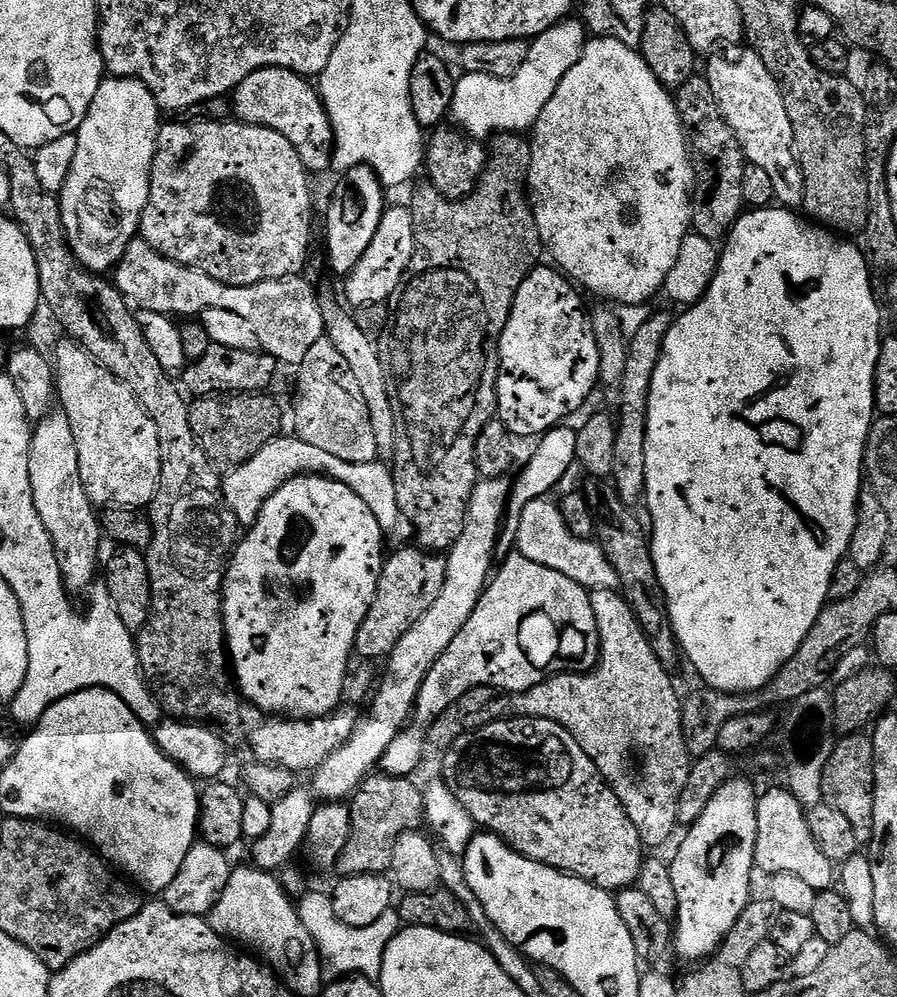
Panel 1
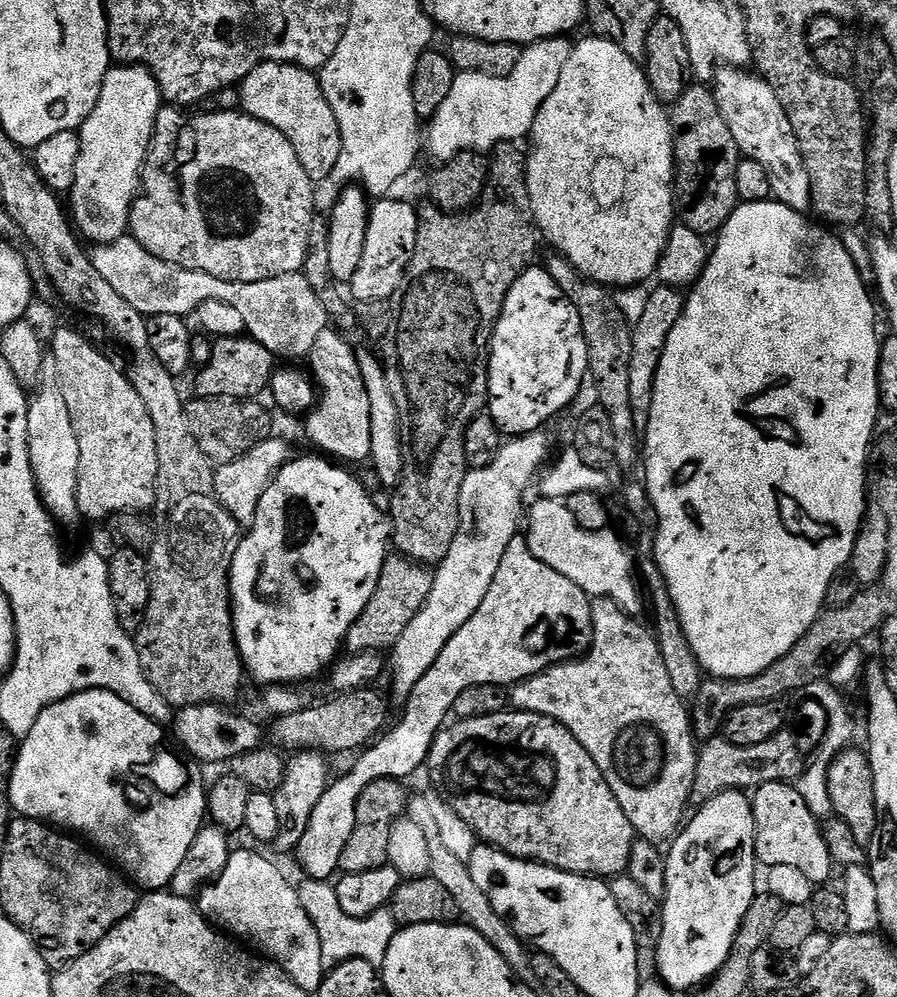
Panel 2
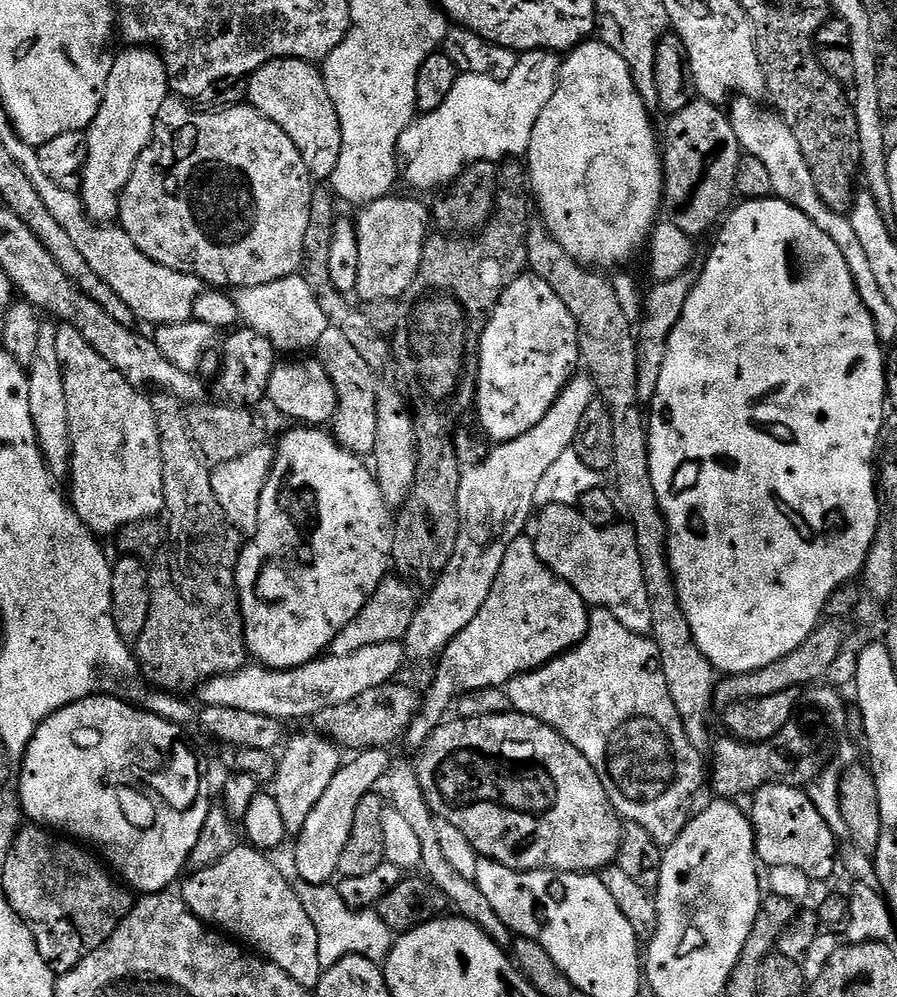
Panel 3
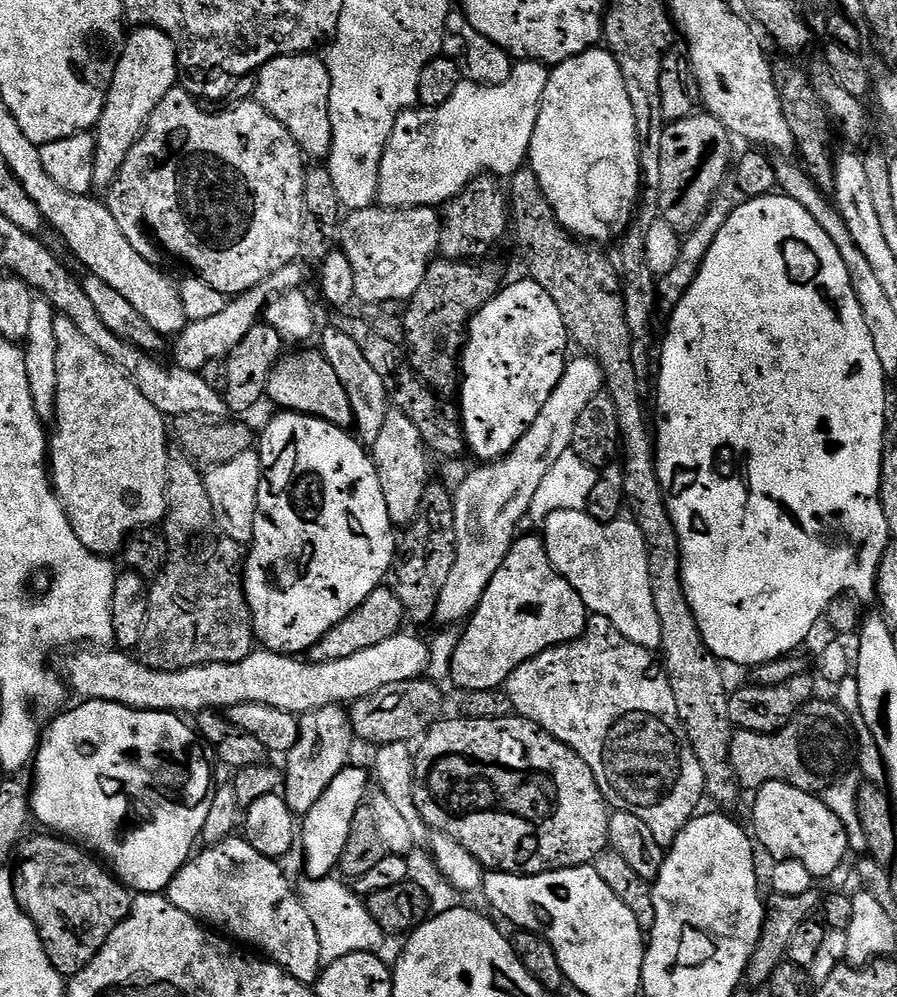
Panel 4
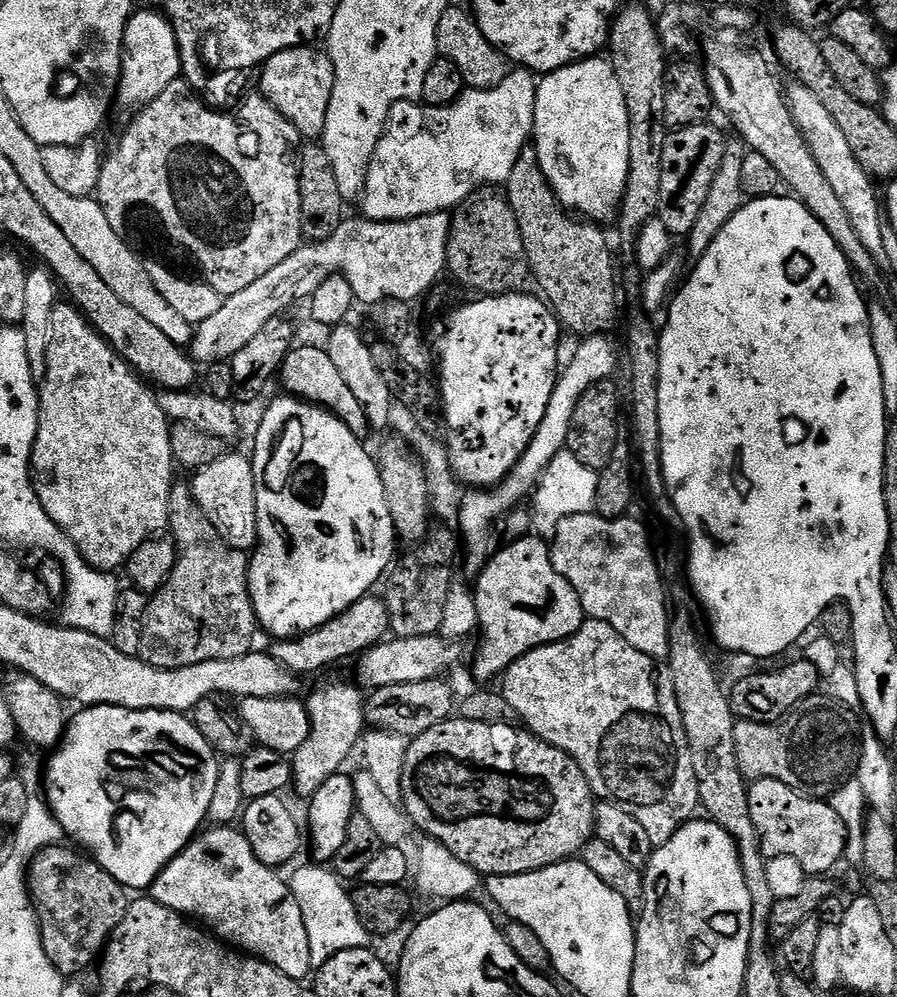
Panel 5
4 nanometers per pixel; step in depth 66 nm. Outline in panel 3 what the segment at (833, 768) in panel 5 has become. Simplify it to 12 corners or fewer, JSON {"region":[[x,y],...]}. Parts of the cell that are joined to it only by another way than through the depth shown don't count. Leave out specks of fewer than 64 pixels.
{"region":[[798,724],[744,744],[717,739],[710,788],[748,798],[767,784],[804,788],[826,765]]}

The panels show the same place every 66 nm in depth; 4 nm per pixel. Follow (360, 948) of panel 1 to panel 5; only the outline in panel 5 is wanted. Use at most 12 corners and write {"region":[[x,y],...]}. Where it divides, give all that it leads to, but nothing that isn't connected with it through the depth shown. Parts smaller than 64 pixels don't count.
{"region":[[331,867],[290,876],[319,970],[369,947],[352,893]]}

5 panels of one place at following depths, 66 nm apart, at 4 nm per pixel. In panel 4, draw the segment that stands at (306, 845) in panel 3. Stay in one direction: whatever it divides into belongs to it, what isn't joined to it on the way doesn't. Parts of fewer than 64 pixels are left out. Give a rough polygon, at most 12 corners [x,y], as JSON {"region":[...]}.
{"region":[[367,767],[343,768],[302,817],[303,875],[339,869],[350,822],[369,795]]}

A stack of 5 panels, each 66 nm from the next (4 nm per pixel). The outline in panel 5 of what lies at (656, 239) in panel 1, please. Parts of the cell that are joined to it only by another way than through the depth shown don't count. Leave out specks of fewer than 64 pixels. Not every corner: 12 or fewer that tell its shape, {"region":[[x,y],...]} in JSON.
{"region":[[611,59],[536,86],[536,157],[556,199],[617,215],[630,114]]}

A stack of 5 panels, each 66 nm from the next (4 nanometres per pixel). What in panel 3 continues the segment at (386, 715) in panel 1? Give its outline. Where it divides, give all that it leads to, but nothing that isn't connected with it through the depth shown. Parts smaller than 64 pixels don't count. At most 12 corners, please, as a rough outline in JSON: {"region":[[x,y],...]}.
{"region":[[573,376],[534,430],[461,475],[454,558],[402,643],[428,662],[474,622],[538,482],[596,399]]}

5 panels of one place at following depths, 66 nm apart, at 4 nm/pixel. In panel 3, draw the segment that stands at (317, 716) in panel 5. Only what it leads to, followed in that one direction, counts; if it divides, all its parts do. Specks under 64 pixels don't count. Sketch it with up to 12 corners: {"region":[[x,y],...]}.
{"region":[[315,730],[279,753],[270,795],[288,833],[338,774],[342,752]]}

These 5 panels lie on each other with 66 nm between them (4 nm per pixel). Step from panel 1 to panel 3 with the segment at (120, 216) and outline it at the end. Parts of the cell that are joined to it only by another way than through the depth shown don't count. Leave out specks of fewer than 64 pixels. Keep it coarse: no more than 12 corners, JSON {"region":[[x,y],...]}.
{"region":[[128,46],[86,130],[80,200],[120,215],[170,95],[159,52]]}

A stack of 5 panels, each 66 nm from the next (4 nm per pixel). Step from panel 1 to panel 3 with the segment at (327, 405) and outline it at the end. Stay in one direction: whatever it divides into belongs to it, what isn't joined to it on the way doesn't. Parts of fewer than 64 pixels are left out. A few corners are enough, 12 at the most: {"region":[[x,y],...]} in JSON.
{"region":[[338,330],[314,349],[337,391],[331,435],[374,450],[377,373]]}

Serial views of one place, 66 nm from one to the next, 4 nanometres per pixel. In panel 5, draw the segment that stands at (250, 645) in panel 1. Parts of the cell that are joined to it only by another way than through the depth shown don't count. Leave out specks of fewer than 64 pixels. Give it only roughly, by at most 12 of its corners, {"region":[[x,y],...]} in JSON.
{"region":[[284,394],[250,451],[257,625],[295,640],[398,541],[373,453]]}

